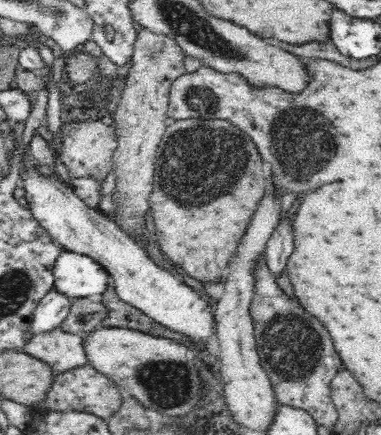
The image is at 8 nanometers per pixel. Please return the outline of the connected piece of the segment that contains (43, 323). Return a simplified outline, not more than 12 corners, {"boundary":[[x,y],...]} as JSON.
{"boundary":[[54,284],[37,302],[33,333],[60,327],[71,298]]}

